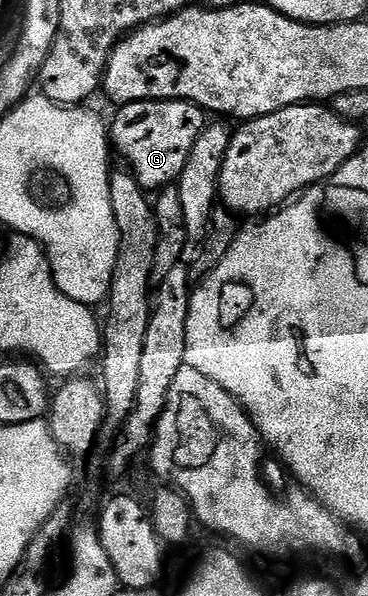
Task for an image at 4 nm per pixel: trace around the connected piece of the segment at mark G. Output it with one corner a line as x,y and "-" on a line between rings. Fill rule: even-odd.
165,100
163,102
131,102
120,107
117,119
110,126
110,142
125,158
127,169
145,191
168,188
179,179
182,168
206,125
205,111
193,102

